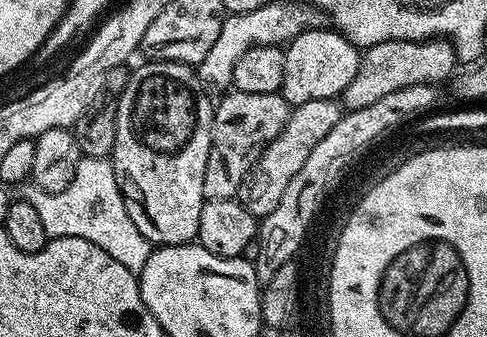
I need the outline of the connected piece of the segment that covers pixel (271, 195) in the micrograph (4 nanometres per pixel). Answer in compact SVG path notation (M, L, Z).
M336 99L306 101L289 110L282 133L278 133L278 137L274 137L274 141L264 147L263 153L258 161L254 161L250 173L246 173L236 194L236 198L249 213L263 217L278 206L278 200L282 198L286 185L290 185L290 180L298 173L298 169L302 169L302 164L306 157L310 157L314 145L318 145L318 141L322 141L322 137L326 137L326 133L330 133L334 125L338 125L341 114L342 107Z

